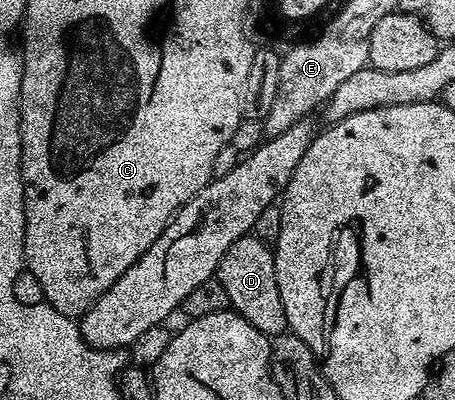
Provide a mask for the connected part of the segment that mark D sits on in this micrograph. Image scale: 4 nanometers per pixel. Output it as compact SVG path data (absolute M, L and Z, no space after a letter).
M248 233L233 241L229 249L225 249L225 257L221 257L217 278L225 285L225 293L229 293L230 310L235 311L253 329L262 335L274 337L288 330L285 317L285 305L281 305L281 293L277 289L277 269L275 268L275 253L254 233Z

